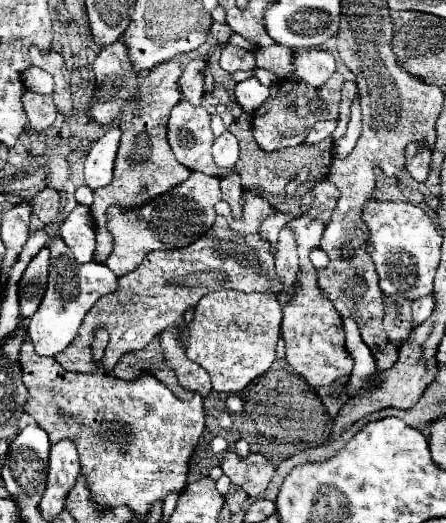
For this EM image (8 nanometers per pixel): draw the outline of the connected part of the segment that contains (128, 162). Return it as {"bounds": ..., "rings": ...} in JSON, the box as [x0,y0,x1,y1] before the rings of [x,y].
{"bounds":[90,62,190,262],"rings":[[[166,62],[142,78],[140,88],[136,94],[126,102],[126,110],[120,116],[120,128],[122,128],[122,140],[116,154],[116,166],[114,166],[114,180],[106,188],[94,190],[94,202],[90,206],[90,212],[96,222],[96,252],[94,260],[104,262],[108,254],[112,252],[112,238],[104,228],[104,212],[112,204],[120,206],[140,206],[148,200],[152,200],[158,194],[168,192],[172,186],[184,182],[190,176],[190,170],[184,168],[172,154],[168,140],[166,140],[166,124],[170,110],[180,102],[180,90],[178,90],[178,78],[180,78],[180,64],[178,62]]]}

